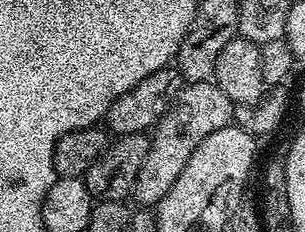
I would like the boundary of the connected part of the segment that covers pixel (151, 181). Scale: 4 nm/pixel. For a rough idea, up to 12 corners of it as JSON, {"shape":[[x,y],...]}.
{"shape":[[212,80],[188,84],[150,134],[134,198],[170,192],[190,156],[229,125],[234,103]]}

